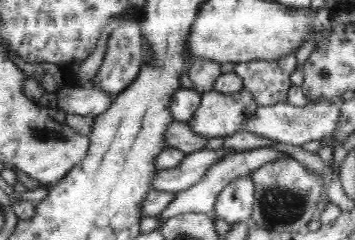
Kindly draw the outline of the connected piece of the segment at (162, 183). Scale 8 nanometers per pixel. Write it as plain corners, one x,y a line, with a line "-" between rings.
226,147
216,150
204,148
187,154
178,166
158,170
152,178
151,190
172,191
175,194
182,192
200,182
208,168
222,160
224,156
228,156
231,151

